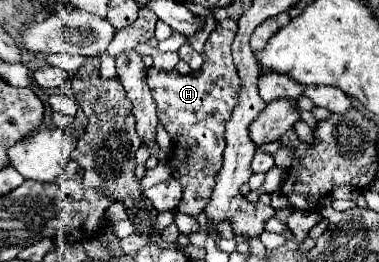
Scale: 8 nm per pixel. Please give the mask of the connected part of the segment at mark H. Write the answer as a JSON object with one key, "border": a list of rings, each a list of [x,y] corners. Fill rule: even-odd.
{"border":[[[233,18],[217,22],[215,30],[205,42],[205,62],[201,70],[193,70],[189,74],[157,70],[155,66],[147,70],[147,84],[157,106],[157,118],[171,136],[169,166],[177,170],[183,184],[183,198],[177,210],[189,216],[199,216],[211,200],[215,176],[223,166],[225,122],[231,118],[233,108],[239,102],[241,84],[231,60],[231,42],[235,38],[235,30],[237,20]]]}

